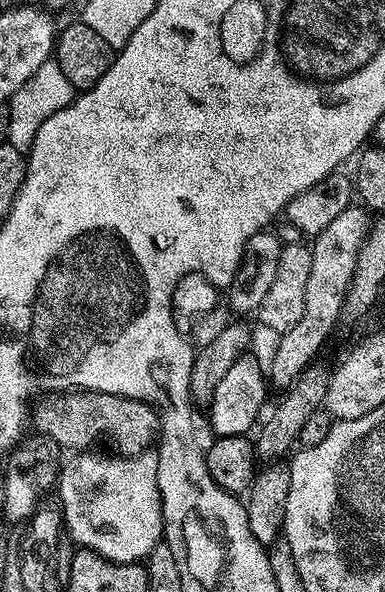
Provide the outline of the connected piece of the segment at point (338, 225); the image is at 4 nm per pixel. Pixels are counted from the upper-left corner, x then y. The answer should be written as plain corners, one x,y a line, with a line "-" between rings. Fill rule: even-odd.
352,205
336,217
321,233
314,236
310,244
311,264
309,265
309,282
305,284
305,313
301,313
301,321
278,336
279,344
271,355
269,363
269,383
272,388
286,389
291,386
299,374
316,362
323,342
331,335
331,330
338,324
343,312
343,298
351,284
355,257
367,235
368,212
362,206

